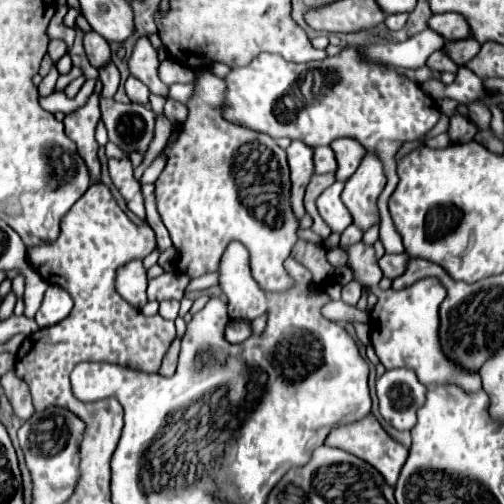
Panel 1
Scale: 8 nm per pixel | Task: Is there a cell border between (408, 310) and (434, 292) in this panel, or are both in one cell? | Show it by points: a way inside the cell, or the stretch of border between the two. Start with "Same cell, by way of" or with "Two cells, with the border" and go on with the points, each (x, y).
Same cell, by way of (434, 293)

